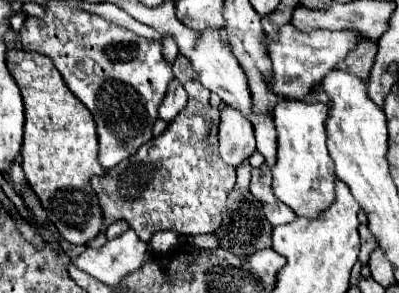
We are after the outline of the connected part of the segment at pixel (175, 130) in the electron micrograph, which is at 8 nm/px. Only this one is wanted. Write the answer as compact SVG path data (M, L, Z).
M178 56L172 68L190 96L186 108L170 122L162 136L152 138L134 156L106 170L102 176L90 178L102 206L102 232L106 232L112 222L124 220L142 242L148 242L152 234L160 230L192 236L210 234L220 228L222 204L226 204L226 196L236 182L234 168L224 164L218 156L220 110L210 108L210 92L198 84L198 76L194 76L184 56Z

